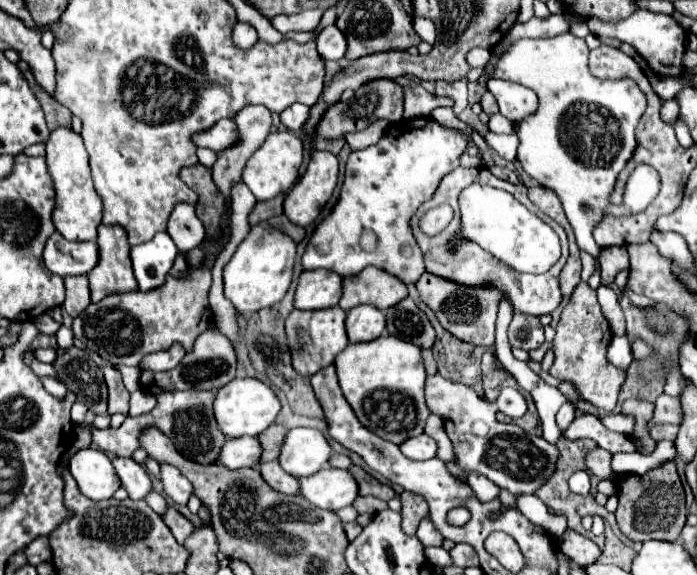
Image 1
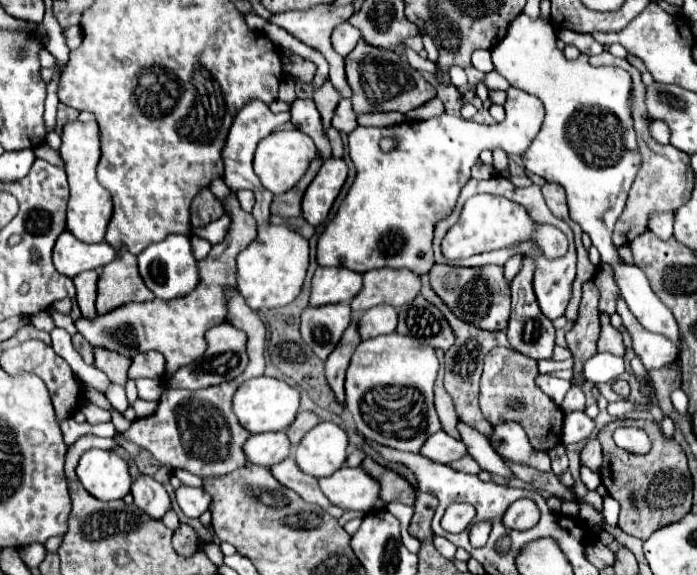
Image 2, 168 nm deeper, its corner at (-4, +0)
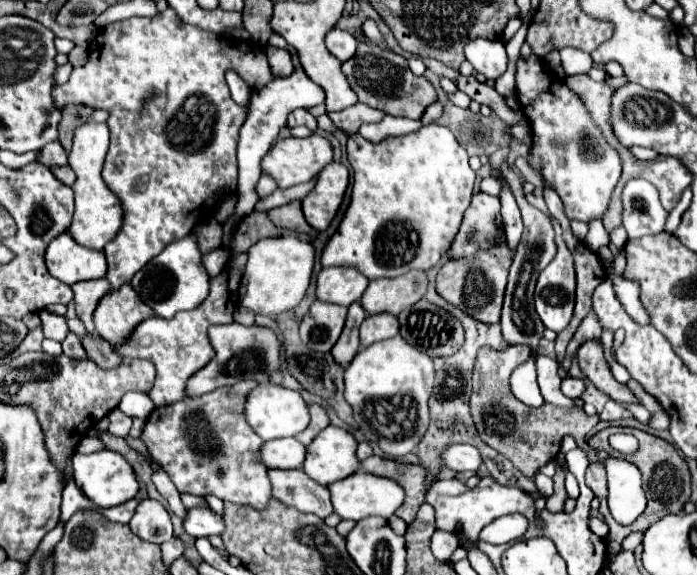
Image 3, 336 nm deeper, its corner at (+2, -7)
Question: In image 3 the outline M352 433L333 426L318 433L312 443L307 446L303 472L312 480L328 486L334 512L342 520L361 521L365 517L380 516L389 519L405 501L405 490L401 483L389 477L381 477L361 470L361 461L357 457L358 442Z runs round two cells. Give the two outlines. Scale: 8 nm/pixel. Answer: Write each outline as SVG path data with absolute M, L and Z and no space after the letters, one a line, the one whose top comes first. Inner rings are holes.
M333 424L323 429L318 433L312 443L307 446L306 460L304 461L303 472L308 475L312 480L317 481L324 486L330 486L336 481L346 479L350 475L361 470L361 461L357 457L358 442L352 436L352 433L345 430L345 428L339 428L339 426L333 426Z
M358 470L356 473L328 486L334 512L342 520L361 521L365 517L380 516L389 519L405 501L405 490L401 483L389 477L381 477Z

